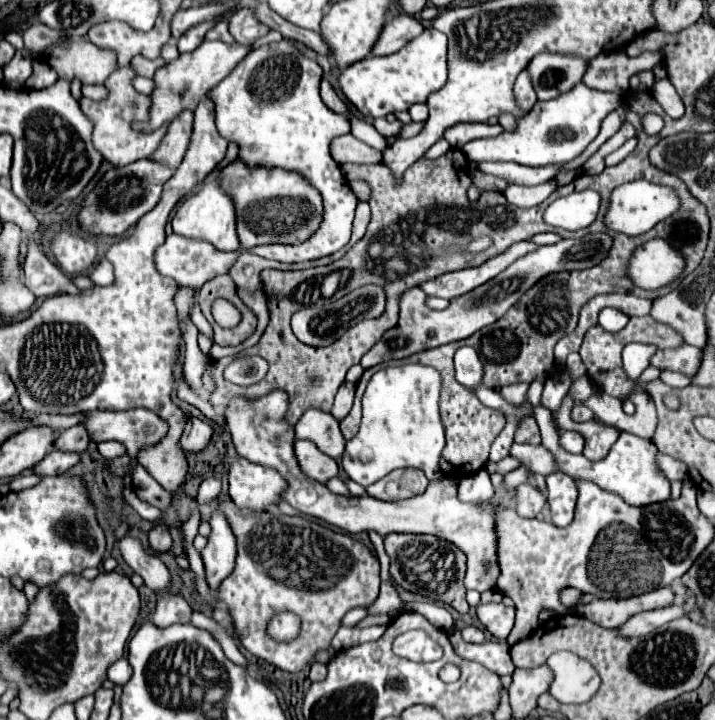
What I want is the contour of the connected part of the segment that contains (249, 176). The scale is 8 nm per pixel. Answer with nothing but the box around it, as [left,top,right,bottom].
[222,162,322,248]

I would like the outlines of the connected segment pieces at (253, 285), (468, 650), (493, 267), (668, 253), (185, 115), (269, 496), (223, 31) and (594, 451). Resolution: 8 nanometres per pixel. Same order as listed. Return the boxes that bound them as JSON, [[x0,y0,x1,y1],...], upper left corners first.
[[212,252,270,358],[450,624,516,676],[422,240,538,300],[626,238,685,290],[150,110,194,168],[228,458,286,510],[206,20,234,44],[568,422,620,460]]

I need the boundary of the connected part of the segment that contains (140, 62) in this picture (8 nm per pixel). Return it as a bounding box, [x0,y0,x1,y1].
[130,56,166,78]

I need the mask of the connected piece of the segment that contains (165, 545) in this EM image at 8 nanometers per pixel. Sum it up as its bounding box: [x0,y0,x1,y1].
[148,526,172,552]

